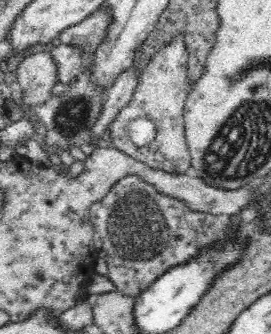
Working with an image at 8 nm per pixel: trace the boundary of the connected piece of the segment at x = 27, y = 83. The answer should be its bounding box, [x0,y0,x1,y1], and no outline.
[17,51,58,106]

